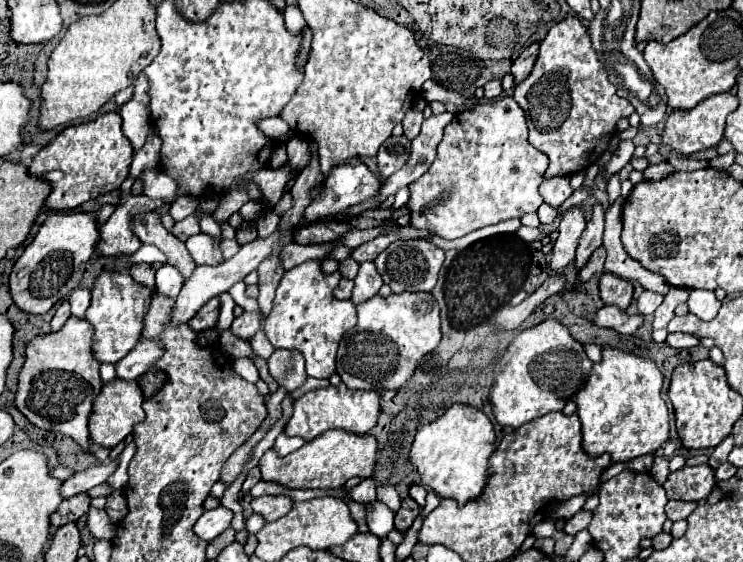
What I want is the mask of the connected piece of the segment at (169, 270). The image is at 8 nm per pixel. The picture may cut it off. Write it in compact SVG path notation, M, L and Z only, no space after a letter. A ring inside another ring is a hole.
M164 264L160 270L156 270L156 292L176 300L180 288L182 288L182 276L178 270L174 270L174 266Z

